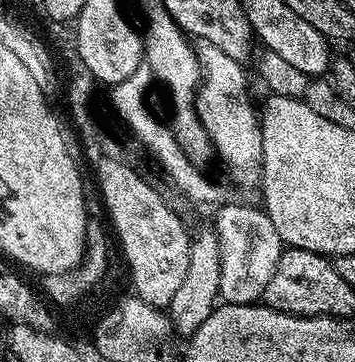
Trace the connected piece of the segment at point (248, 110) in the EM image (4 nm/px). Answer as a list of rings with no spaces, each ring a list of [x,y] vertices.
[[[199,42],[196,50],[198,60],[202,66],[202,81],[196,96],[196,106],[198,108],[198,120],[202,123],[202,128],[208,133],[217,158],[222,158],[224,166],[230,170],[231,175],[238,179],[244,187],[257,188],[262,181],[262,124],[260,122],[260,111],[250,100],[250,91],[246,88],[246,67],[237,63],[228,53],[220,53],[216,45]]]

